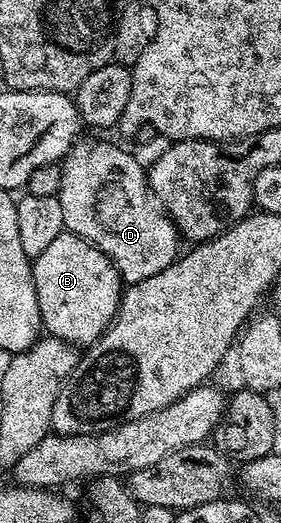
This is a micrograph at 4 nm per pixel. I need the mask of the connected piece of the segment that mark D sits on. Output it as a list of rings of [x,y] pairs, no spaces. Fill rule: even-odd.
[[[78,140],[67,156],[60,162],[61,182],[56,197],[63,207],[63,223],[66,230],[76,237],[90,241],[111,259],[122,282],[134,285],[151,275],[159,275],[179,256],[177,248],[183,245],[175,223],[157,202],[157,196],[149,189],[146,166],[140,165],[131,154],[109,141]]]

